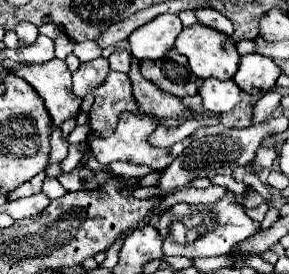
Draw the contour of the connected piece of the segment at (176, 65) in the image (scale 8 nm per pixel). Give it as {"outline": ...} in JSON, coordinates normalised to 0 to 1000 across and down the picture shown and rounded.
{"outline":[[[612,179],[578,186],[571,208],[543,223],[488,223],[488,266],[550,325],[606,354],[682,347],[682,281],[654,259],[640,201],[612,193]]]}

